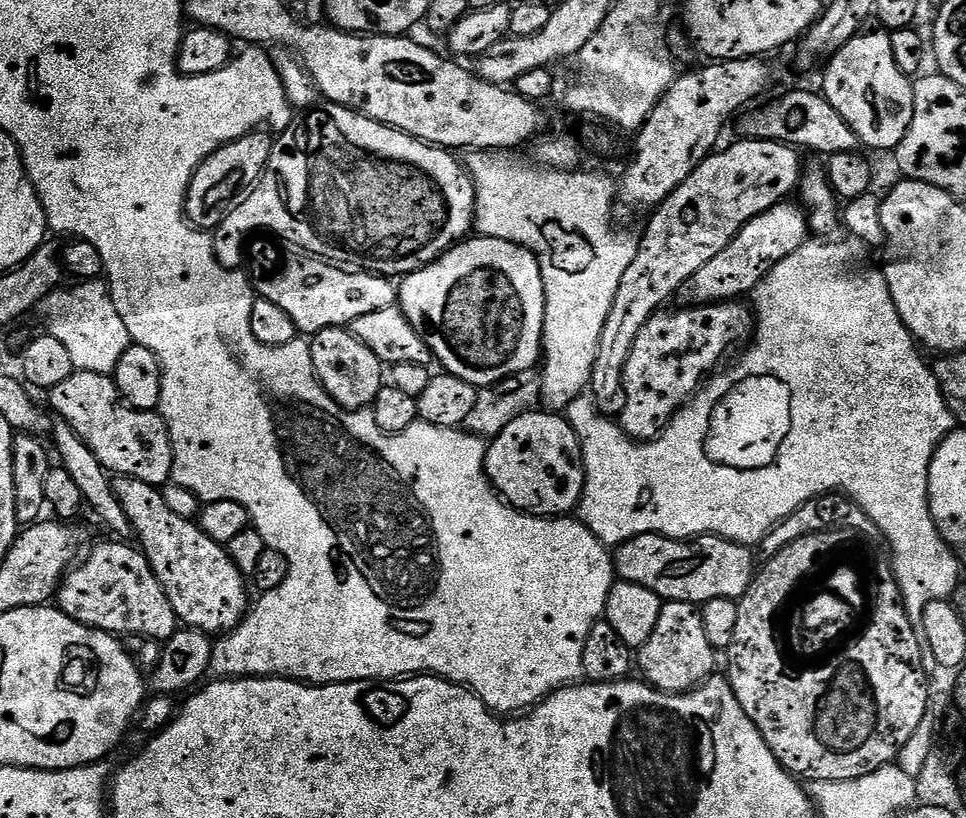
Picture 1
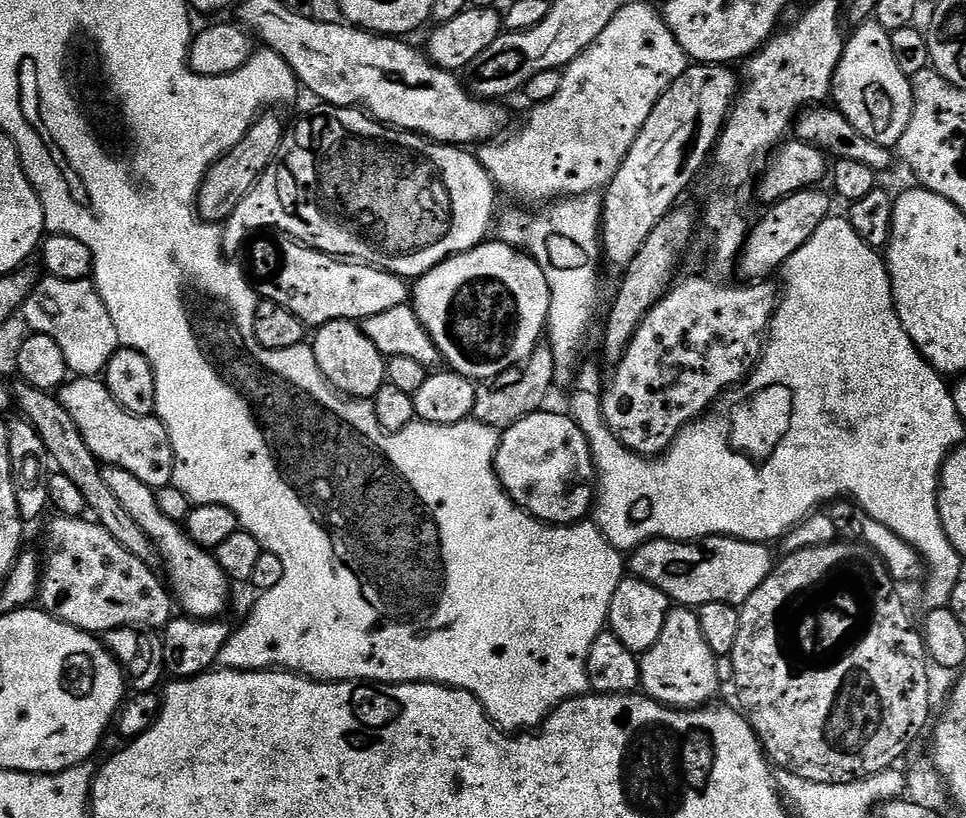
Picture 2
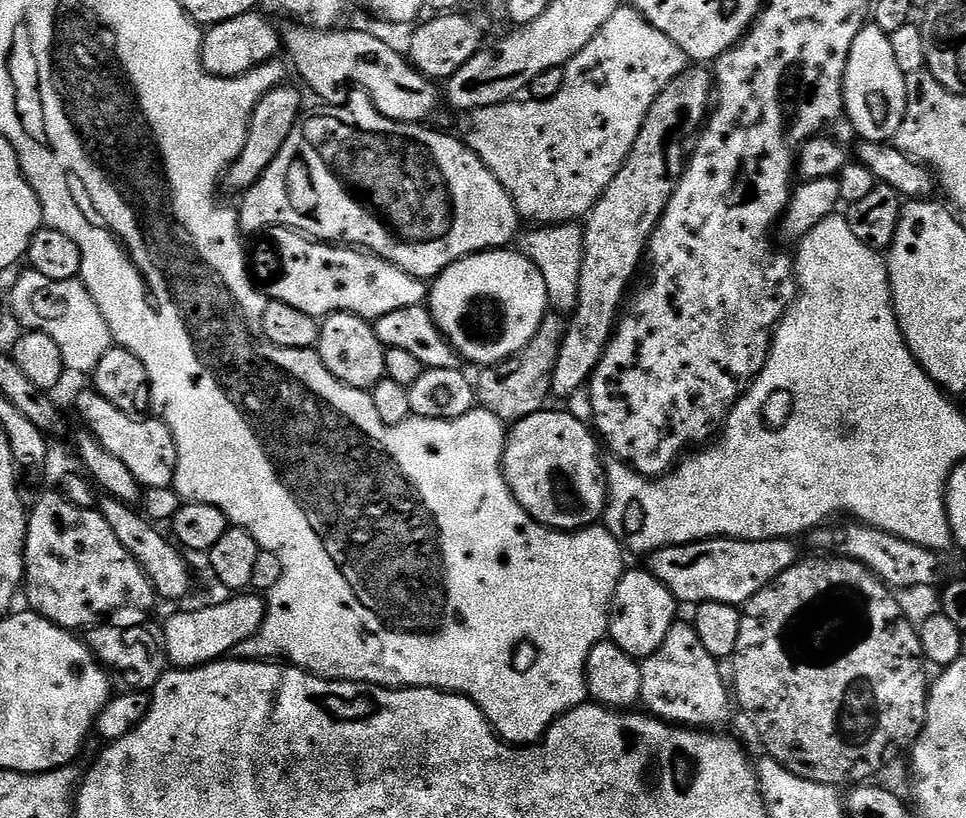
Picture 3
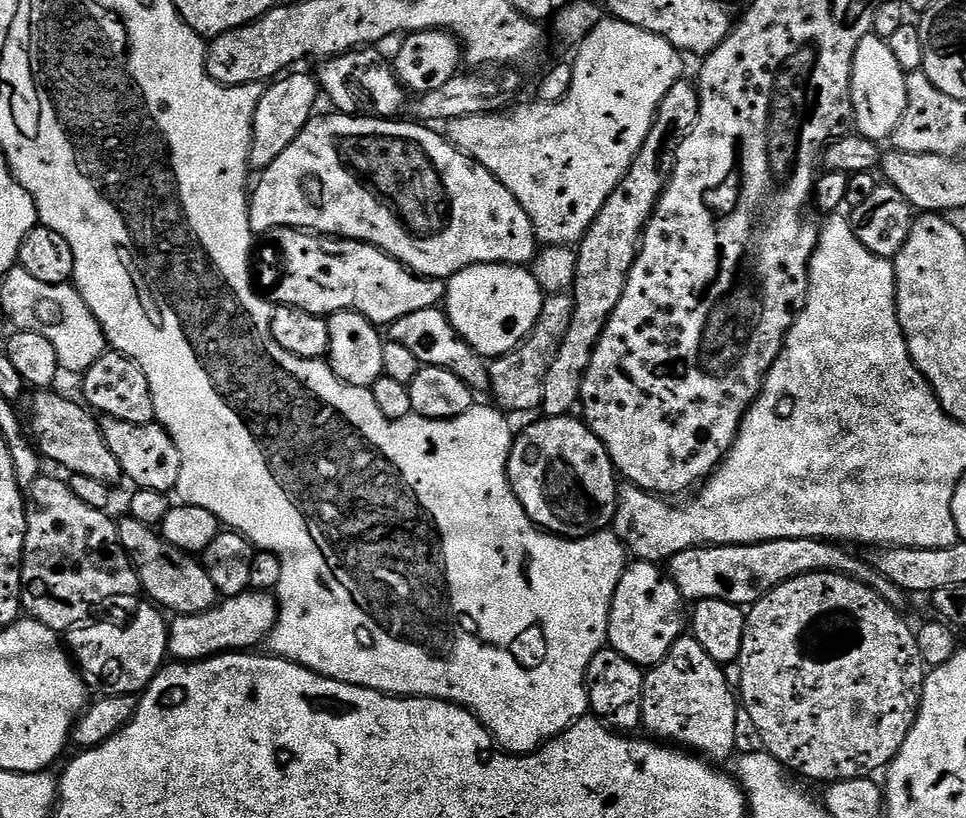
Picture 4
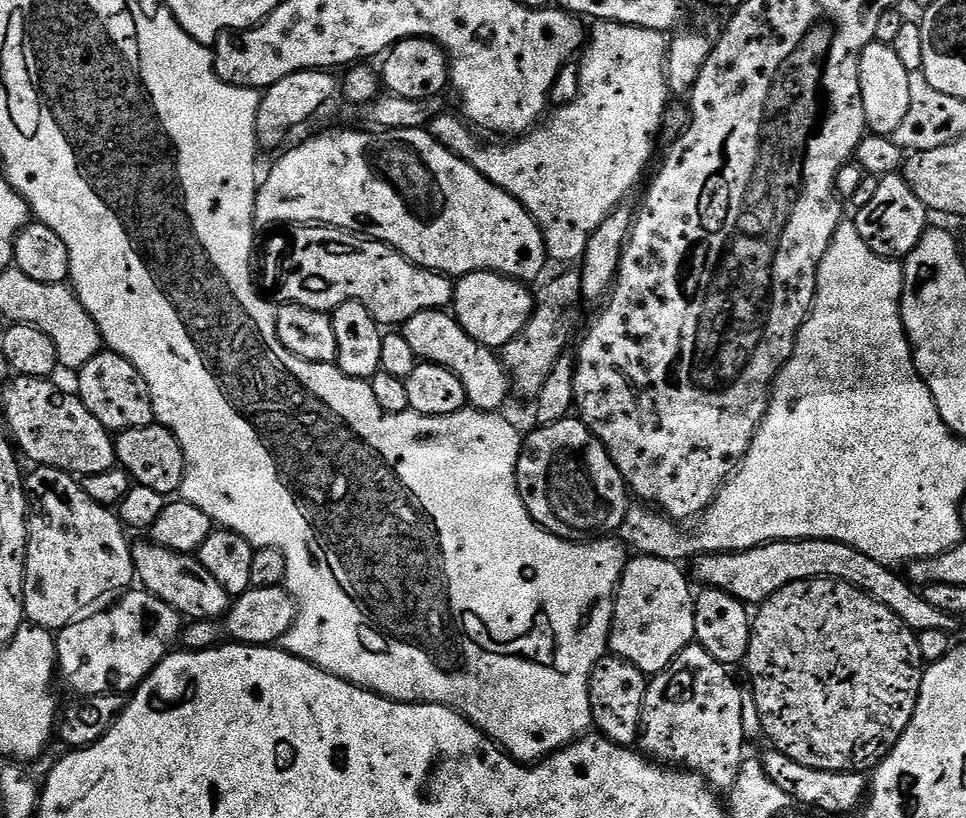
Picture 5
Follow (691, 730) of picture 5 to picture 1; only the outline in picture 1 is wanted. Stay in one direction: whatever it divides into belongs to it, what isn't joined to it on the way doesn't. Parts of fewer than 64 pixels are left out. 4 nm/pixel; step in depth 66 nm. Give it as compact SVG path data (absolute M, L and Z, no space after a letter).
M670 600L661 603L654 634L650 634L650 638L646 638L646 642L638 650L638 672L640 668L639 675L652 687L663 692L691 692L699 688L717 671L716 656L718 656L717 649L712 648L710 641L706 639L700 608L690 602Z

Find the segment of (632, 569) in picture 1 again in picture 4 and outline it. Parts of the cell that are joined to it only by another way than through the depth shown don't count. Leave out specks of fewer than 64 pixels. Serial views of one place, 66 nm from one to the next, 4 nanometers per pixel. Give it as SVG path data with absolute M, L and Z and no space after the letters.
M794 538L793 540L764 540L761 544L713 544L682 550L674 554L667 561L666 571L672 577L678 590L684 596L685 601L695 602L698 600L725 600L731 604L751 606L762 597L772 592L780 583L793 580L794 577L806 575L808 572L841 572L844 576L851 576L853 580L870 586L886 602L890 602L897 610L903 609L906 594L894 581L886 578L877 568L873 568L867 559L859 560L852 552L847 552L847 547L836 542L815 540L814 538Z

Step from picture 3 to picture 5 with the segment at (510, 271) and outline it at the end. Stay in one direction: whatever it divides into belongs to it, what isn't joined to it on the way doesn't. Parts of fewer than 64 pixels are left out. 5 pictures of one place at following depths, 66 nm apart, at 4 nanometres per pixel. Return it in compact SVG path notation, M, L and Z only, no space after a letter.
M471 272L469 276L461 276L455 281L450 308L470 338L487 348L499 350L510 342L510 338L519 334L532 317L534 296L524 288L527 287L521 281L496 272Z

